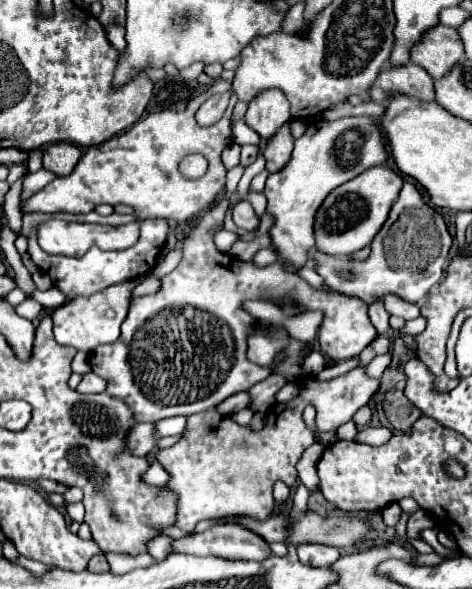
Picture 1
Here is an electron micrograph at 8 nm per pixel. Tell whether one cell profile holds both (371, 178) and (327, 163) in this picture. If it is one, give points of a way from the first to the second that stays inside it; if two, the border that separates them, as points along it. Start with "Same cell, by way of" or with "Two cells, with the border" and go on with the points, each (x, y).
Two cells, with the border (315, 217), (321, 202), (324, 202), (324, 199), (336, 187), (343, 185), (346, 181), (351, 181), (360, 173), (366, 171), (366, 169), (386, 164)

